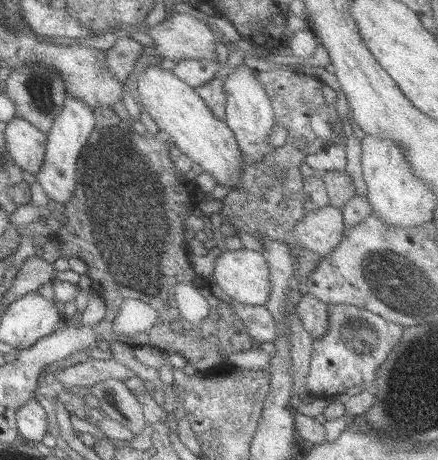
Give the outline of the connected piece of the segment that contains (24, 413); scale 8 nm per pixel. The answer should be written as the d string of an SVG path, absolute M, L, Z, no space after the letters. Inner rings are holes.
M32 397L16 412L17 430L20 438L26 438L31 442L42 441L48 431L48 422L45 409Z

